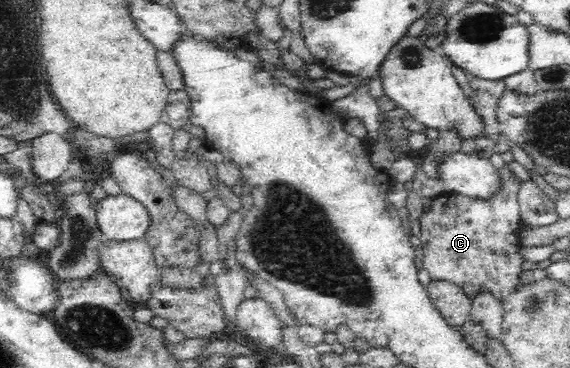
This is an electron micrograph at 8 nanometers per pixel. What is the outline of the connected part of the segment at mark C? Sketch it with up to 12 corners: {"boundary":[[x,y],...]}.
{"boundary":[[522,183],[433,198],[421,266],[471,299],[520,282]]}

